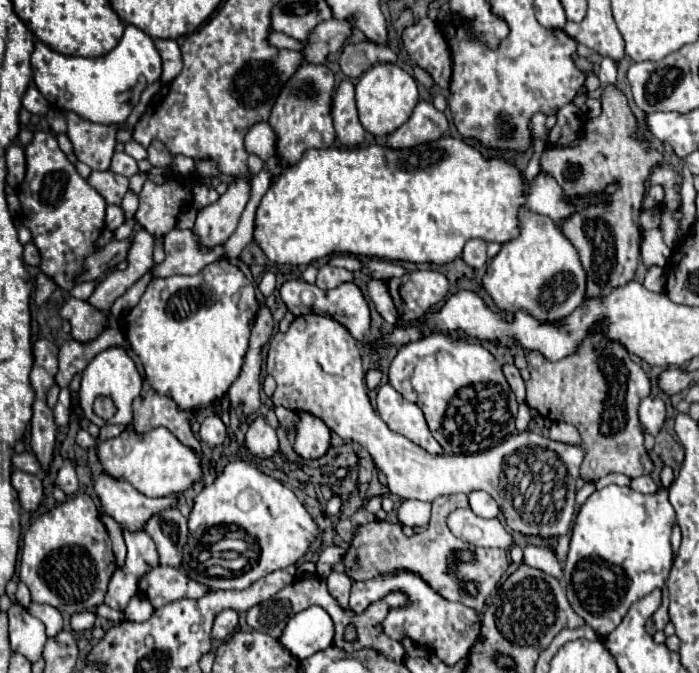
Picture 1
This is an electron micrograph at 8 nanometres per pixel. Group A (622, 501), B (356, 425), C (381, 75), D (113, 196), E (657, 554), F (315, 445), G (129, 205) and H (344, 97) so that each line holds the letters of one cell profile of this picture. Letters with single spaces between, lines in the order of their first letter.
A E
B
C
D
F
G
H

